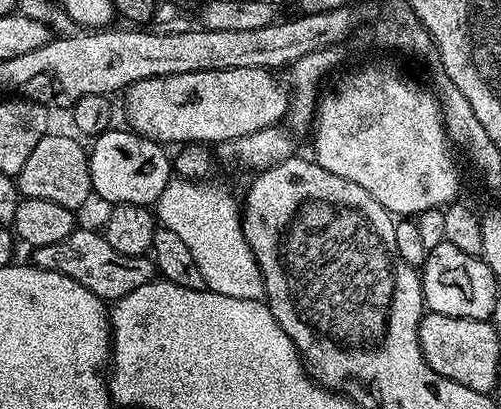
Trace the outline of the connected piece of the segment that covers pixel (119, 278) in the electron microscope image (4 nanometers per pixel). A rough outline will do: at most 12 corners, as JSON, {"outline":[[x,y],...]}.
{"outline":[[75,227],[34,249],[60,271],[113,303],[155,280],[149,256],[120,255],[101,232]]}

